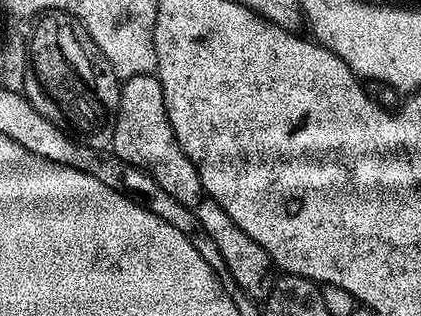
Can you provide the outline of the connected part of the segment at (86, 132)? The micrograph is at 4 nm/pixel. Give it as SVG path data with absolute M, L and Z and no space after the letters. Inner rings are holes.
M40 16L35 23L35 30L31 29L29 33L29 56L35 60L37 67L27 67L27 78L22 90L27 102L80 145L96 151L110 150L117 123L121 79L112 66L85 77L81 67L77 67L73 61L63 61L63 43L59 43L59 53L53 47L53 21Z

